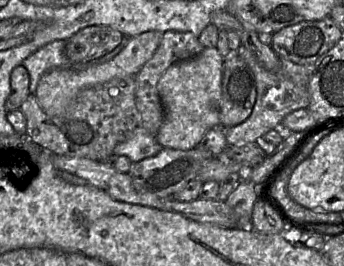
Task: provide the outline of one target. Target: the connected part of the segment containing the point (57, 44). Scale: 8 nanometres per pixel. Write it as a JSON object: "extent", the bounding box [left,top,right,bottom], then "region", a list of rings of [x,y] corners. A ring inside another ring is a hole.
{"extent":[22,40,92,94],"region":[[[55,40],[38,49],[27,57],[22,66],[30,77],[30,92],[34,94],[41,77],[48,71],[57,68],[83,70],[92,63],[72,64],[66,56],[66,40]]]}

